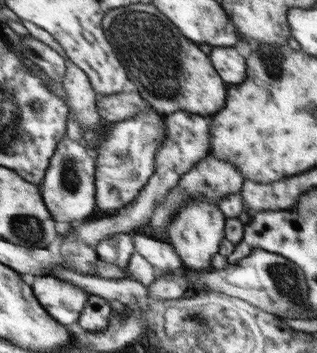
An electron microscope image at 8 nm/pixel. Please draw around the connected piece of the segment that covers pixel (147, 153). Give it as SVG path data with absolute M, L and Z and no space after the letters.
M150 108L146 114L138 114L134 118L126 118L120 122L114 122L106 134L104 140L100 140L96 148L96 202L100 212L114 215L124 206L131 204L143 191L158 168L156 151L160 143L166 139L166 120L164 115Z

